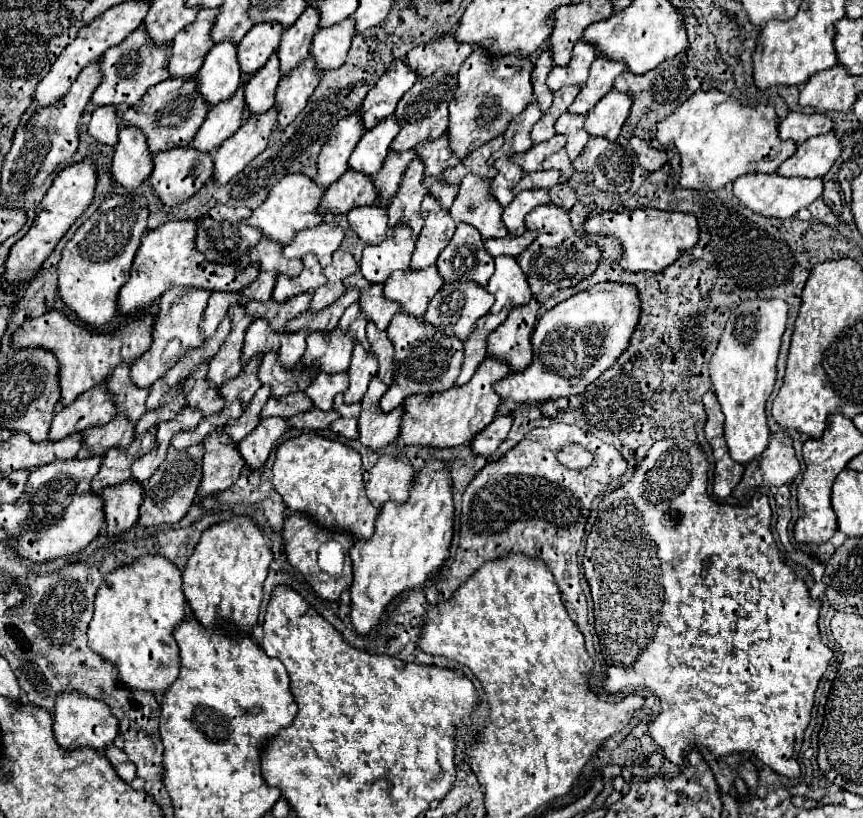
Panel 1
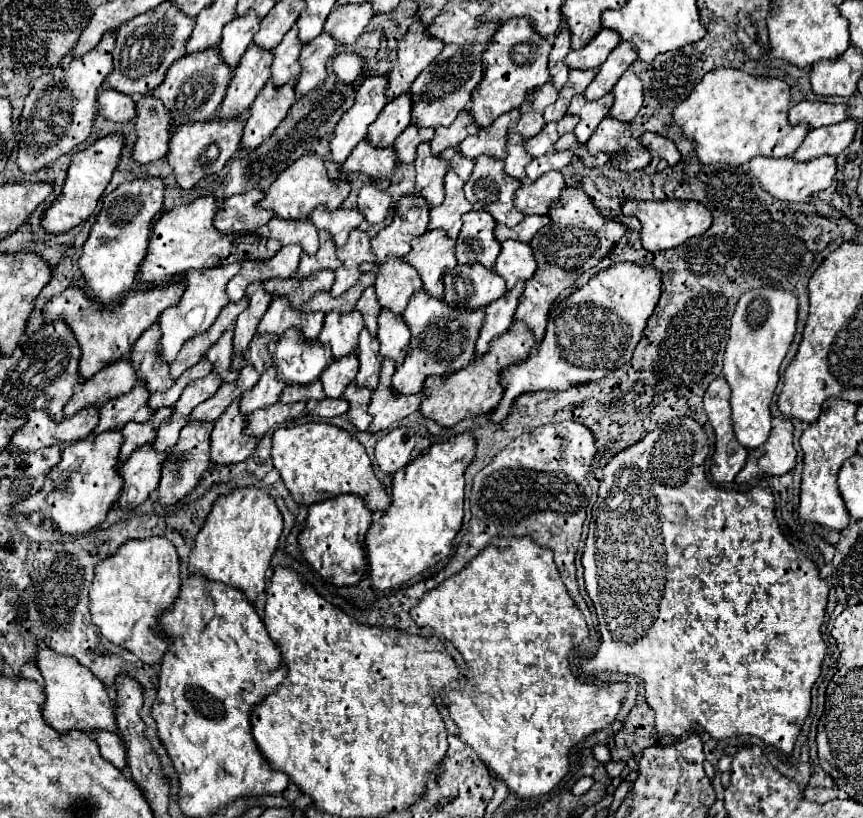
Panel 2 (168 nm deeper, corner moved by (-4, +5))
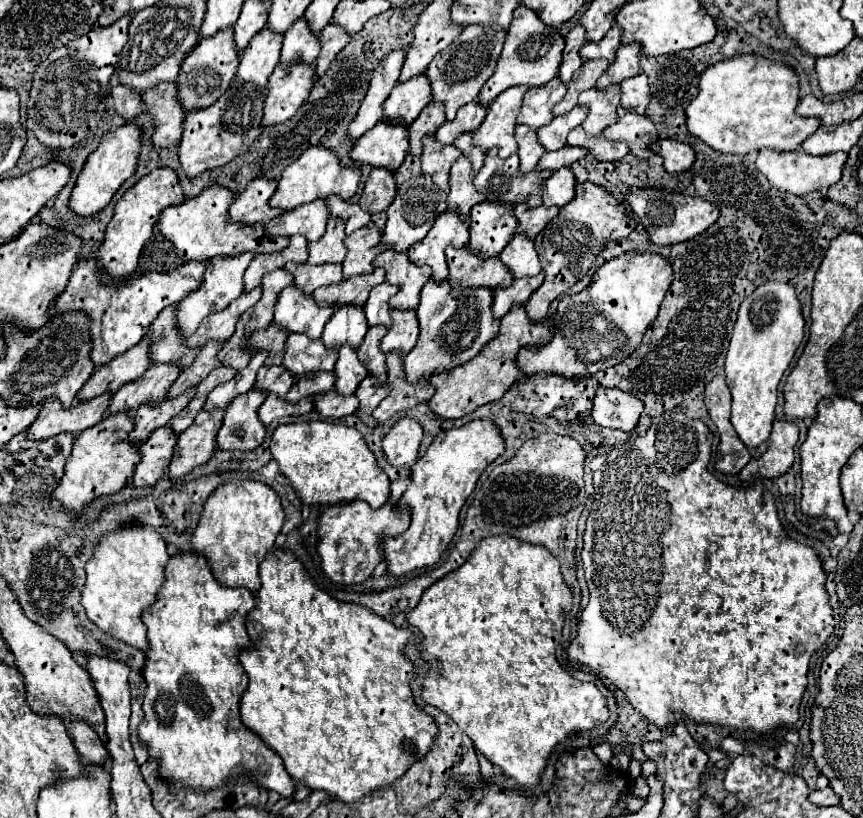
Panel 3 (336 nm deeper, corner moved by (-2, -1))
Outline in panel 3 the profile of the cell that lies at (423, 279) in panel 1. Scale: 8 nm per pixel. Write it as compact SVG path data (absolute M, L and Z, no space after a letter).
M448 210L438 216L424 240L414 244L414 248L408 248L408 256L418 266L432 266L432 278L442 282L448 278L444 248L460 244L468 244L468 224L458 216L456 210Z

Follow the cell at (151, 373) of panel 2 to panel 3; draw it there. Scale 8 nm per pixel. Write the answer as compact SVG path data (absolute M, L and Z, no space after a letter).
M166 306L160 316L150 326L148 336L152 338L150 346L150 358L154 364L158 362L178 362L182 368L188 368L200 348L188 348L186 340L182 338L178 326L176 326L176 306Z

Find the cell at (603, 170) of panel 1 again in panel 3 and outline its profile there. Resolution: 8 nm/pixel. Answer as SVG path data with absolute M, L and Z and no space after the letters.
M618 106L618 122L606 128L602 134L608 140L626 140L632 148L632 154L644 160L652 154L652 142L658 140L658 130L648 116L642 116L634 110L626 110L622 106Z

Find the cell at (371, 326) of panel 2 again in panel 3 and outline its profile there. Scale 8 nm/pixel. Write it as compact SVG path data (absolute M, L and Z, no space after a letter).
M388 282L378 284L378 286L370 292L368 302L364 304L364 312L366 312L366 318L368 318L368 324L370 324L370 326L376 326L376 324L390 326L390 324L392 324L388 300L390 300L396 292L398 292L398 286L388 284Z

